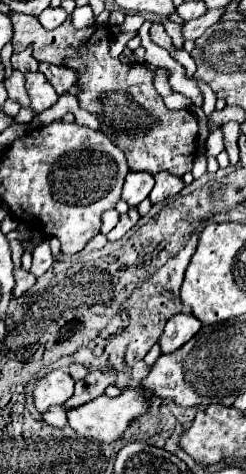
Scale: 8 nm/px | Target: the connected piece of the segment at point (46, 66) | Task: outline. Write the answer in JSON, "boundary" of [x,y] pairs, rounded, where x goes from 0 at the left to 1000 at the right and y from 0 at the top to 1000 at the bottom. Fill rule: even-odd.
{"boundary":[[[163,133],[163,154],[187,158],[187,167],[211,175],[211,184],[228,188],[236,200],[276,196],[276,188],[309,175],[309,154],[285,150],[285,141],[236,141],[236,137],[203,137],[203,133]]]}

